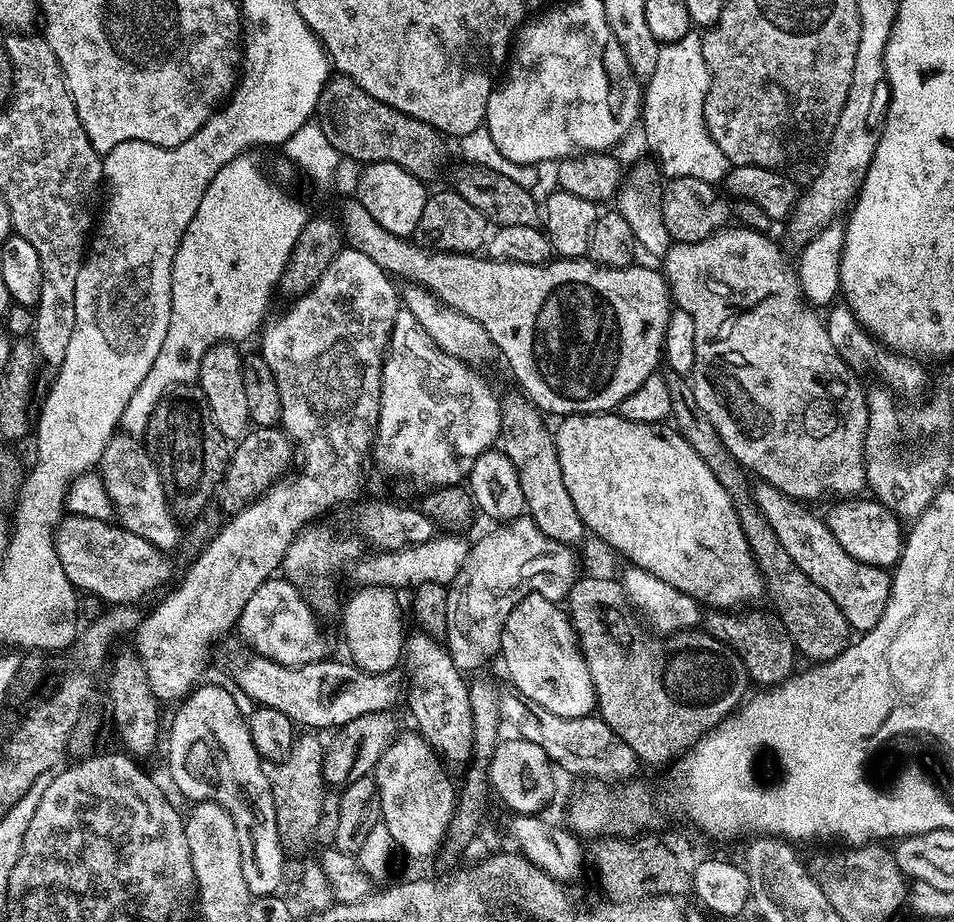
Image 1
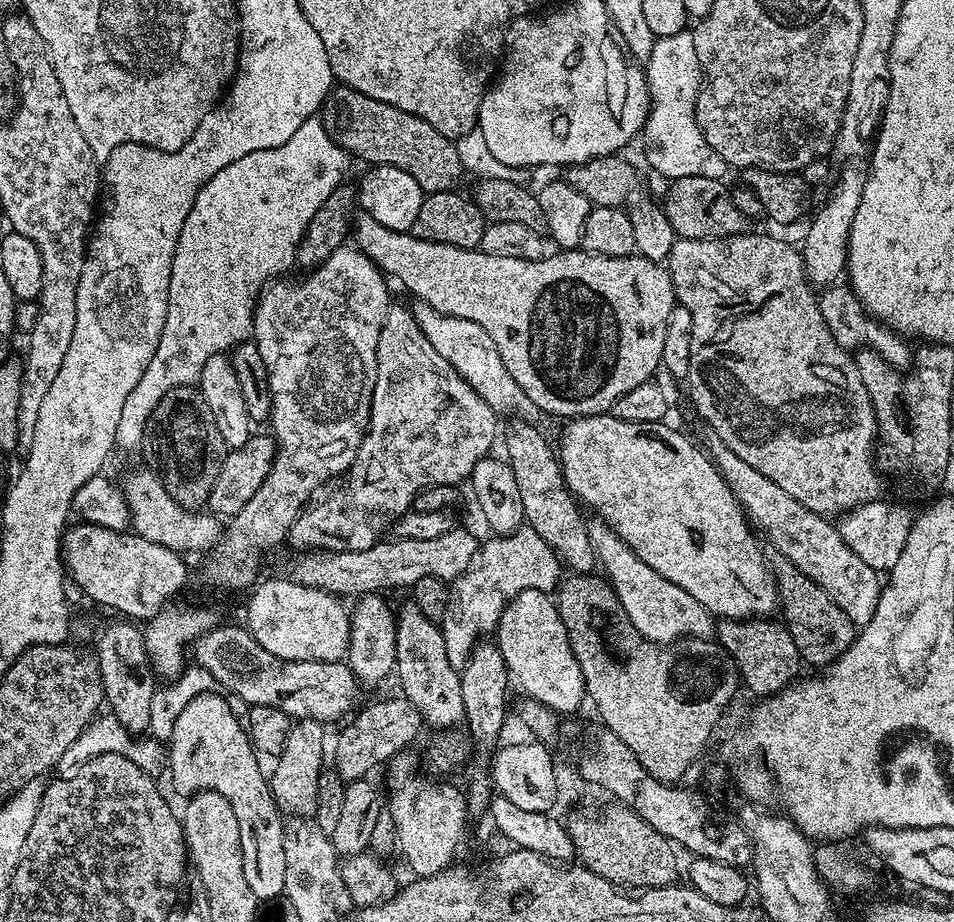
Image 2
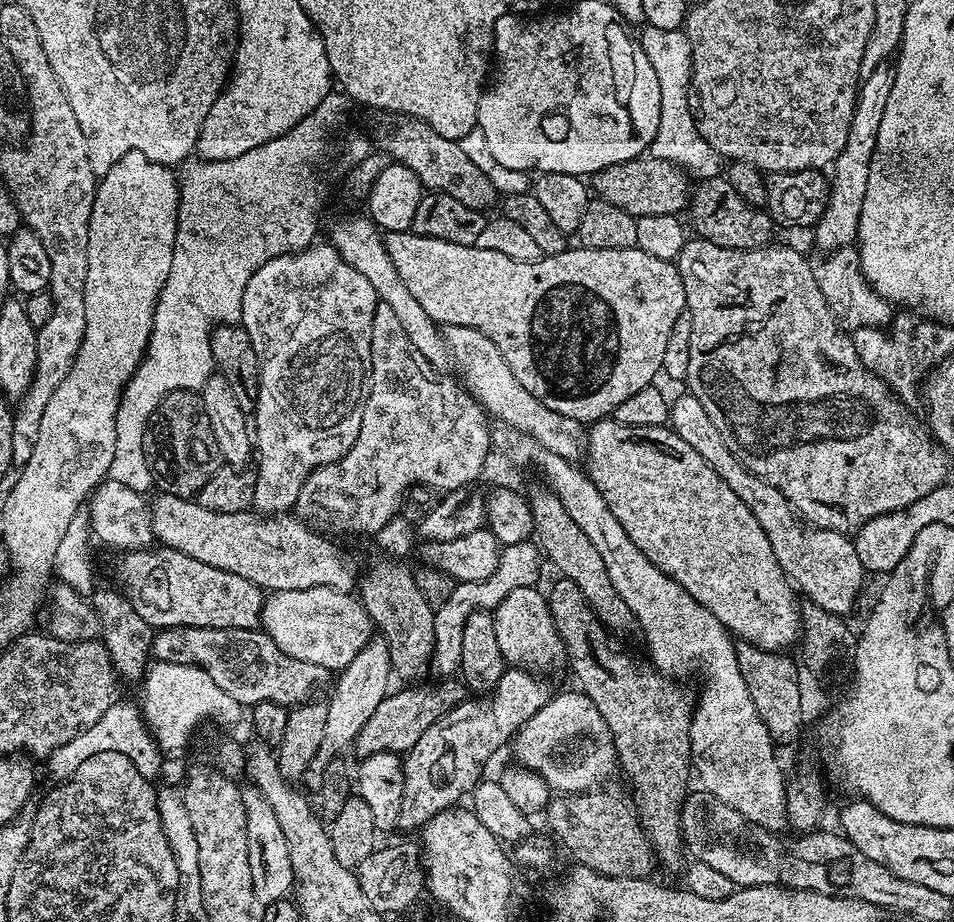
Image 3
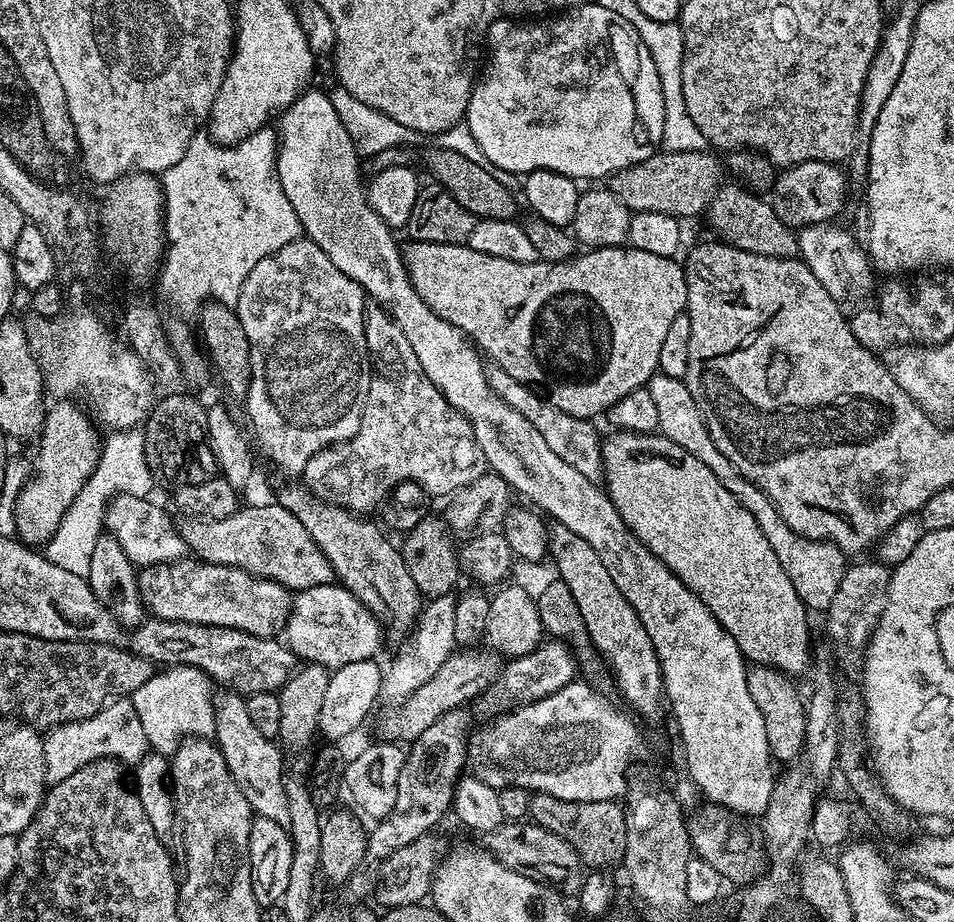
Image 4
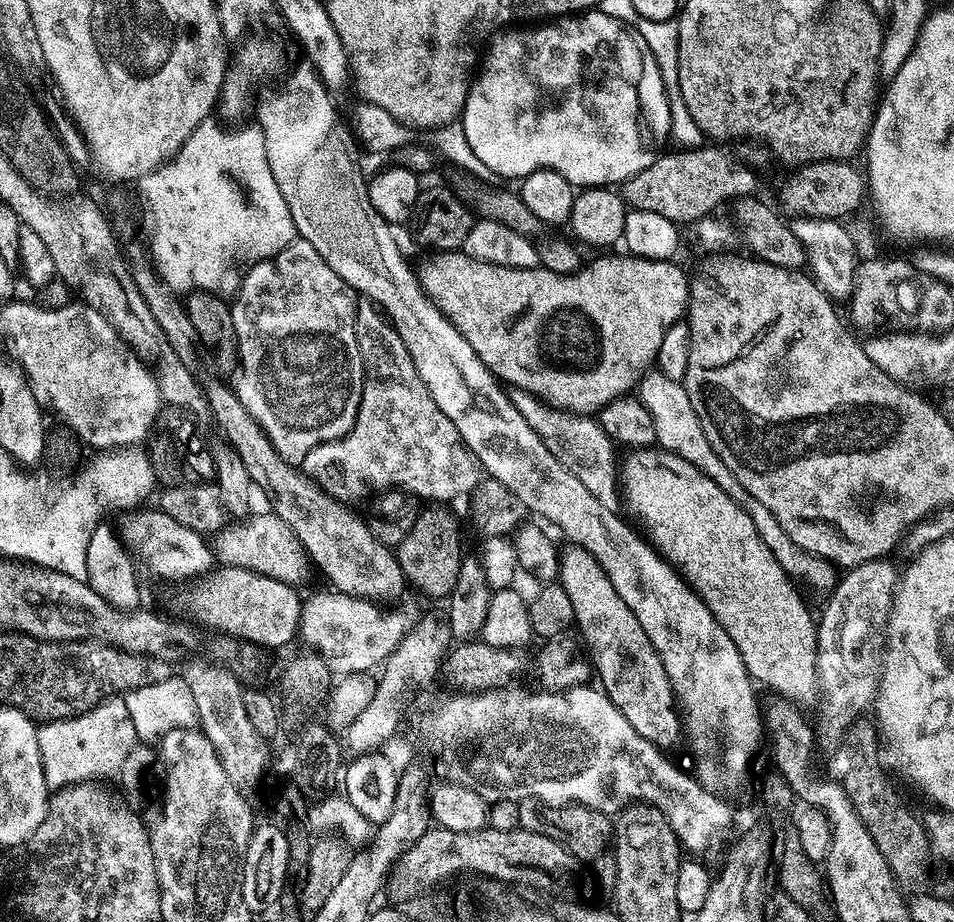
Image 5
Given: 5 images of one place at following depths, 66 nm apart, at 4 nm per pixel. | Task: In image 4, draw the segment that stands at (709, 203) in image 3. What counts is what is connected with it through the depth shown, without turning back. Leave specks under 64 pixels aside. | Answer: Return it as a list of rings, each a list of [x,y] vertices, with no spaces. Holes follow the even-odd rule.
[[[732,183],[720,187],[716,196],[708,205],[706,220],[712,223],[723,243],[730,244],[738,250],[746,250],[754,254],[762,254],[770,258],[796,258],[800,255],[800,247],[796,241],[797,233],[774,214],[771,203],[763,195],[749,192],[747,188]]]

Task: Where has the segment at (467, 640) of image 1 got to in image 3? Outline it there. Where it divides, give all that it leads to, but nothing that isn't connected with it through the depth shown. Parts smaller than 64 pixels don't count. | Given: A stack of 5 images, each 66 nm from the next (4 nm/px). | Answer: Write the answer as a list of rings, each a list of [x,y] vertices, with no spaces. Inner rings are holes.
[[[527,540],[522,543],[507,544],[501,549],[499,564],[488,580],[457,583],[455,590],[451,592],[446,602],[435,609],[435,642],[431,658],[434,670],[436,668],[442,673],[442,676],[452,676],[459,671],[462,630],[466,618],[474,612],[494,610],[511,590],[533,587],[537,583],[536,578],[540,560],[542,562],[541,551],[533,541]]]

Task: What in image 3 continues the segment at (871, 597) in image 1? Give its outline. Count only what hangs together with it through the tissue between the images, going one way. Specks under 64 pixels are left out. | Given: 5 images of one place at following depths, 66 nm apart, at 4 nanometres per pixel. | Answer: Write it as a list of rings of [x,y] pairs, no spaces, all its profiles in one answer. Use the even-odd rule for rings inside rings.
[[[683,394],[670,404],[670,427],[672,431],[682,438],[682,442],[698,450],[702,458],[746,502],[746,506],[758,518],[758,526],[766,530],[766,538],[770,538],[770,547],[774,549],[774,558],[778,558],[778,566],[787,574],[789,581],[797,589],[800,588],[808,595],[811,603],[822,606],[827,612],[848,614],[848,611],[856,604],[856,595],[864,584],[866,569],[862,558],[858,554],[855,543],[845,533],[814,528],[798,515],[795,508],[788,503],[788,499],[777,488],[770,486],[762,478],[758,478],[750,470],[742,466],[738,458],[722,442],[722,434],[718,434],[718,426],[710,422],[710,414],[702,410],[702,402],[691,394]]]

